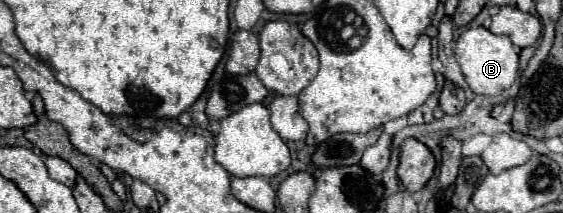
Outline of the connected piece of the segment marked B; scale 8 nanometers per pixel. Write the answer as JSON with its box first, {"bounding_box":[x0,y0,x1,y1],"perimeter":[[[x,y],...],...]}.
{"bounding_box":[455,28,519,96],"perimeter":[[[465,28],[461,36],[455,40],[455,60],[461,66],[461,72],[469,84],[469,88],[475,94],[485,94],[485,96],[497,96],[503,90],[507,90],[517,74],[519,74],[519,56],[515,46],[507,36],[497,36],[491,34],[487,28]]]}

